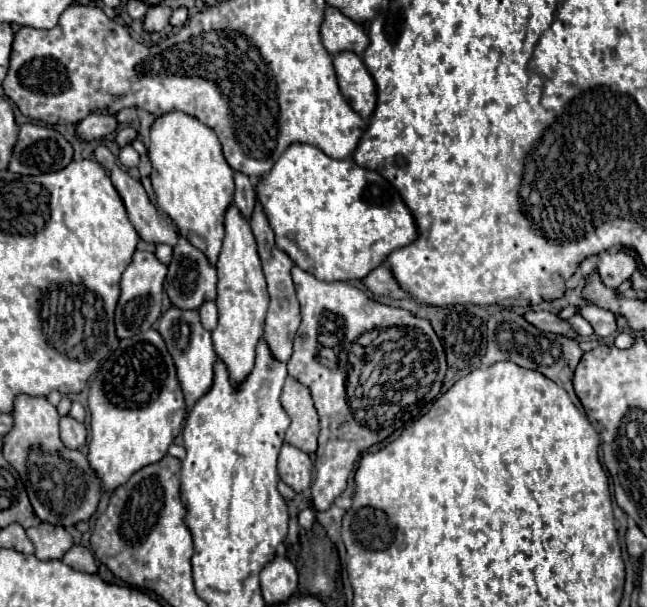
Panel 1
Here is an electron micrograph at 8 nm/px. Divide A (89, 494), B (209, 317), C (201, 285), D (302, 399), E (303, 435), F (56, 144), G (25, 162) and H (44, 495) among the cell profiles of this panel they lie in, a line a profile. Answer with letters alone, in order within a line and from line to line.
A H
B
C
D E
F G

